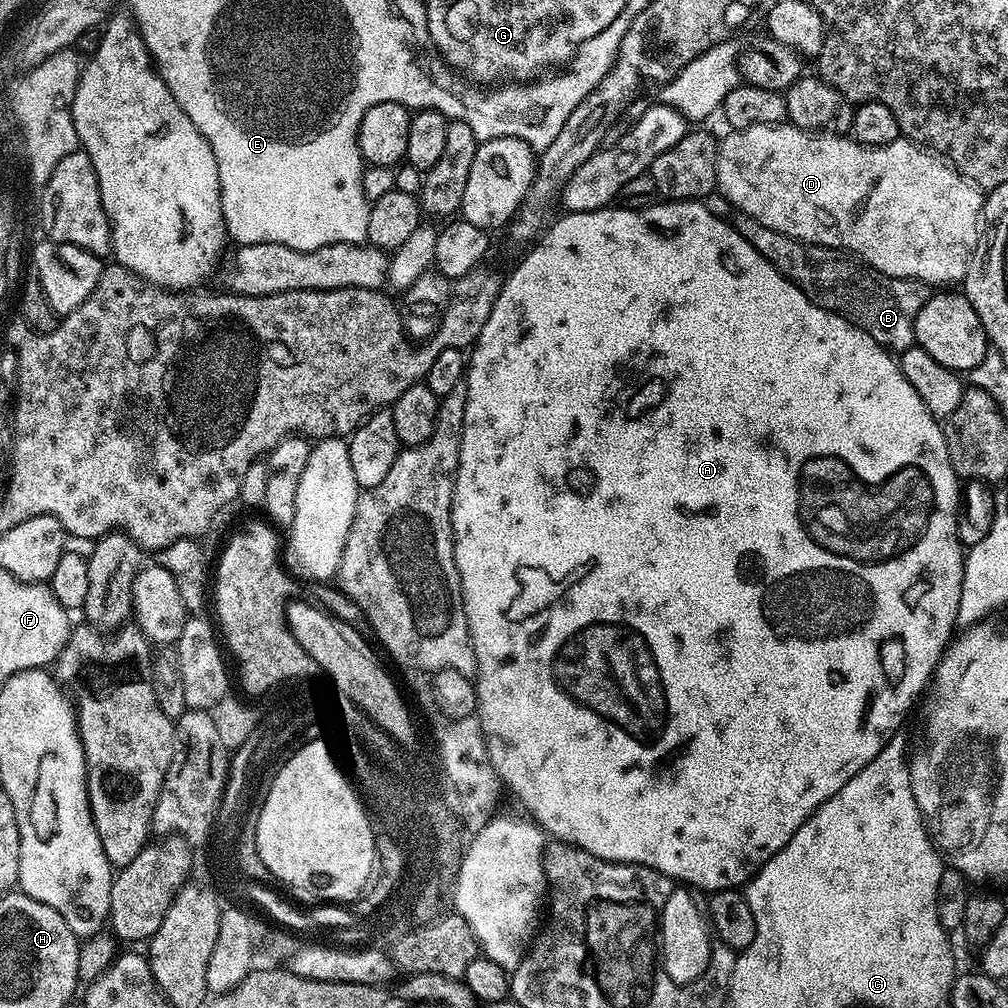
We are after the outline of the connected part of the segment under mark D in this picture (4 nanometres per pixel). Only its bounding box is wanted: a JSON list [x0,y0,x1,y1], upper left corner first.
[716,122,985,286]

